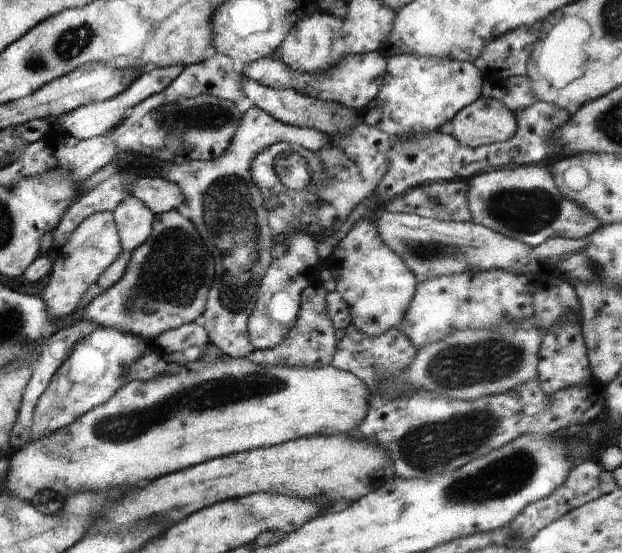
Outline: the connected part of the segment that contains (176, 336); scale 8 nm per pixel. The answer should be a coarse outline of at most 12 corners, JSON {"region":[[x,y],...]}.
{"region":[[191,322],[163,332],[151,345],[164,354],[210,339],[205,328]]}

